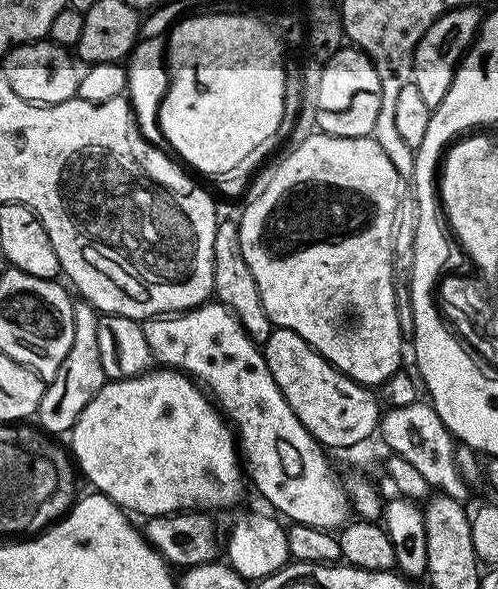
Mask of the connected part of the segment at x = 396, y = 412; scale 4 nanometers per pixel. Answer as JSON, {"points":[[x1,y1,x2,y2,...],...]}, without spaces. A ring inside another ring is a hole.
{"points":[[418,402,415,405,390,407,380,419,379,434,382,434,392,453,410,461,422,473,430,487,451,499,466,501,471,488,457,473,455,440,430,403]]}

